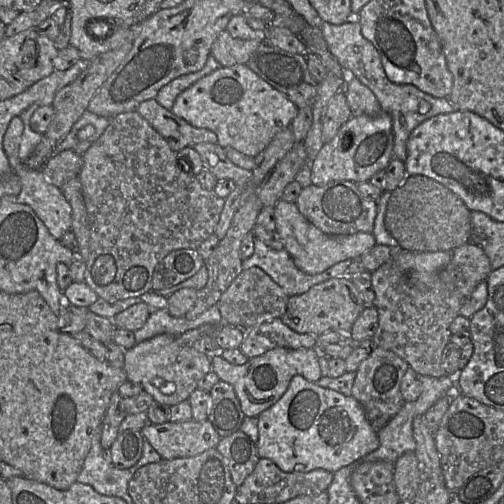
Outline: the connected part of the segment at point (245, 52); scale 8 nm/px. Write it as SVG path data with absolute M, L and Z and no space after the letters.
M226 30L216 38L211 48L211 55L222 67L246 64L251 55L263 42L233 38Z

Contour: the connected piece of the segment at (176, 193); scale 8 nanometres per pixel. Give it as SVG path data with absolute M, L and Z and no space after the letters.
M137 111L121 113L111 118L103 134L84 153L79 178L91 231L89 256L85 262L84 283L95 291L99 298L109 302L139 297L152 291L153 273L158 263L174 250L197 250L209 236L214 234L225 203L225 199L218 197L213 191L204 189L196 177L180 170L177 164L177 154L171 150L167 141Z

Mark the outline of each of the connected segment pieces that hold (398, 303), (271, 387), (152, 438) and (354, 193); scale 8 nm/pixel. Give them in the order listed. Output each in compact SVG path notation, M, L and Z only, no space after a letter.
M474 243L464 244L451 252L448 265L433 275L429 283L413 283L409 274L402 271L393 258L371 272L371 284L375 292L374 307L378 312L378 326L372 344L396 353L421 376L442 377L446 374L441 362L443 351L453 334L449 327L454 318L460 315L460 309L477 285L485 281L494 270L483 248Z
M277 347L260 356L250 358L242 365L231 364L217 353L211 356L211 367L221 381L233 386L246 417L258 417L264 410L274 405L287 391L295 375L301 375L314 383L323 376L319 356L312 348Z
M208 420L149 424L141 433L162 459L196 456L216 447L221 439Z
M333 181L322 186L303 187L296 202L300 213L314 226L328 235L372 234L377 214L377 203L365 198L357 184L349 181Z

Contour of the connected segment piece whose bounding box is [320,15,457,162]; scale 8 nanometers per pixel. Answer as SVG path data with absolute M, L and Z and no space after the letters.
M357 15L339 25L323 21L320 25L320 31L330 53L338 61L347 77L357 78L367 86L373 92L381 111L391 116L394 158L404 162L407 156L407 140L419 124L430 117L452 113L457 110L447 98L435 98L413 85L391 82L383 69L377 50L371 42L363 37Z

